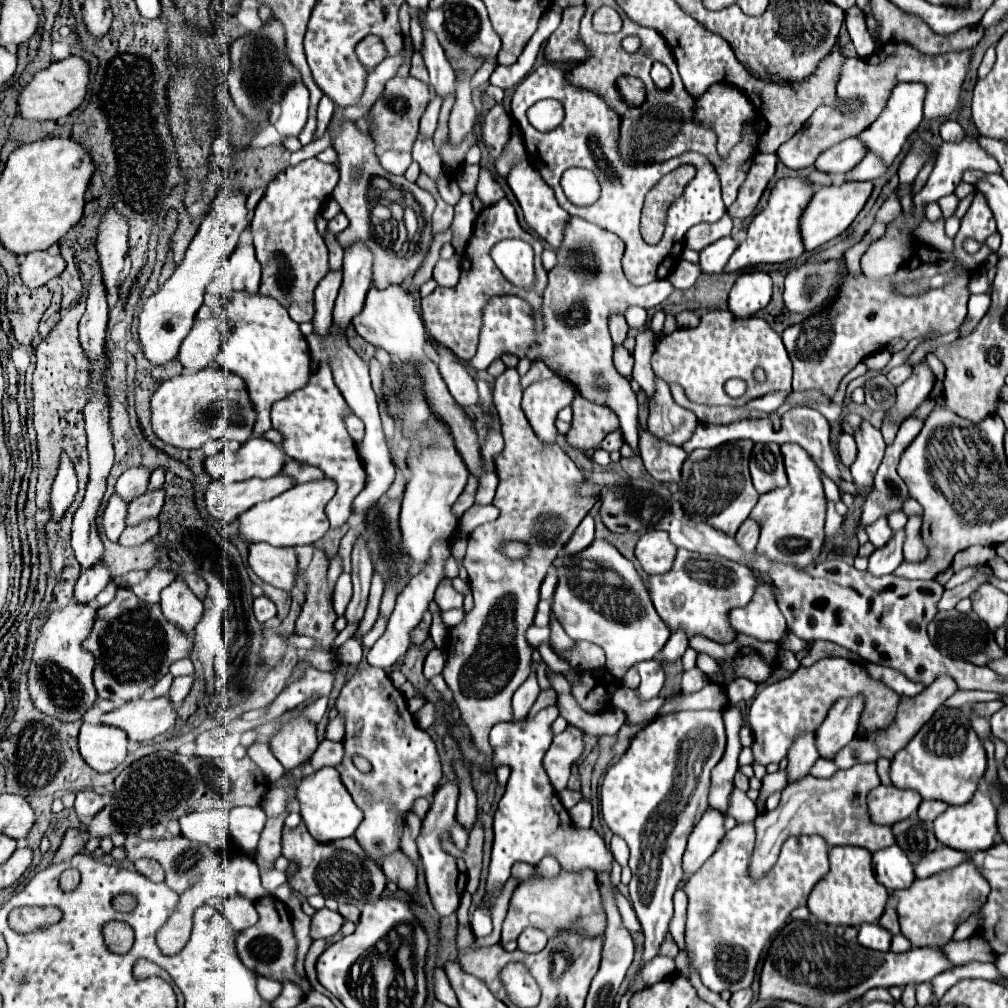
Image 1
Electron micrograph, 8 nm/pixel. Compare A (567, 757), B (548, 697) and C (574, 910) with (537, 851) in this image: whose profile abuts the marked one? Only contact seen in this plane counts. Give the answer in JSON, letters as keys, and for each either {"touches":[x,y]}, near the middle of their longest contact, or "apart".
{"A":{"touches":[545,770]},"B":{"touches":[540,710]},"C":{"touches":[580,870]}}

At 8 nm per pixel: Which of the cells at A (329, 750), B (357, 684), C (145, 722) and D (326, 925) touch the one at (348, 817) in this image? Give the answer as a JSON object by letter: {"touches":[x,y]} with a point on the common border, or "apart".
{"A":{"touches":[325,767]},"B":{"touches":[352,798]},"C":"apart","D":"apart"}

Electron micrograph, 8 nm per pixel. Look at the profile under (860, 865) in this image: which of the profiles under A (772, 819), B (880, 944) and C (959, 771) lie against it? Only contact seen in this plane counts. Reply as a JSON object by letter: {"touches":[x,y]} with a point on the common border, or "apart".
{"A":{"touches":[853,846]},"B":{"touches":[866,922]},"C":"apart"}

